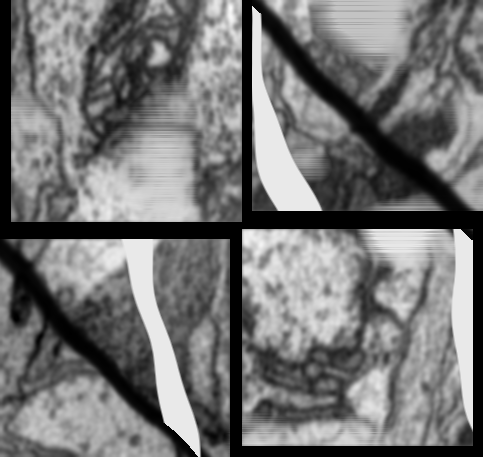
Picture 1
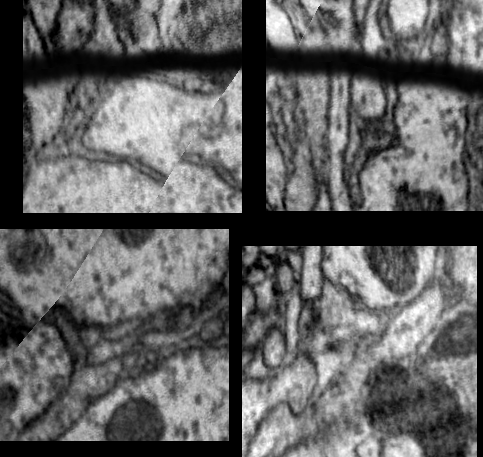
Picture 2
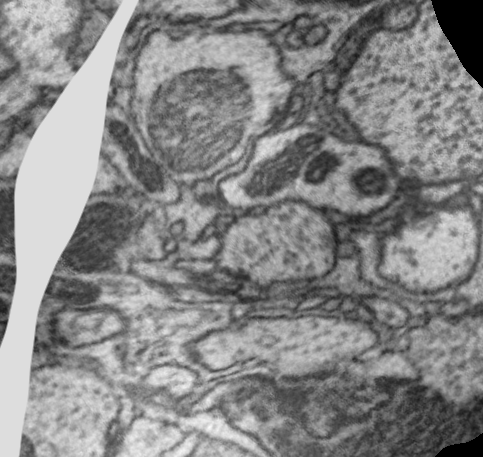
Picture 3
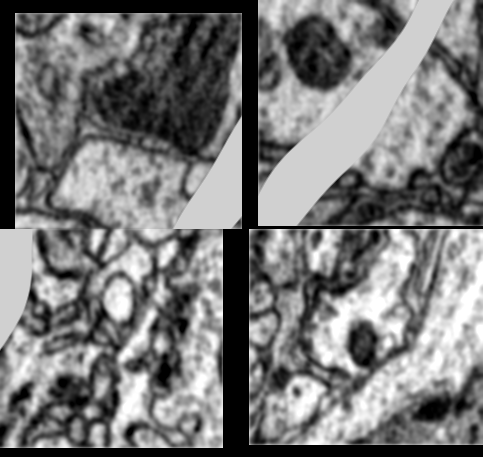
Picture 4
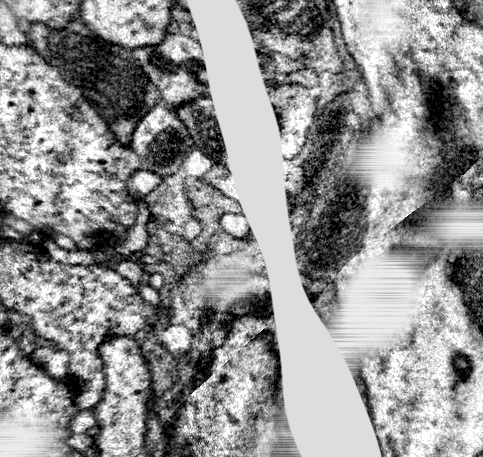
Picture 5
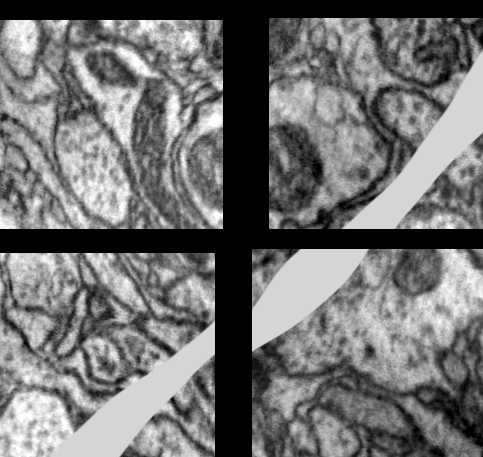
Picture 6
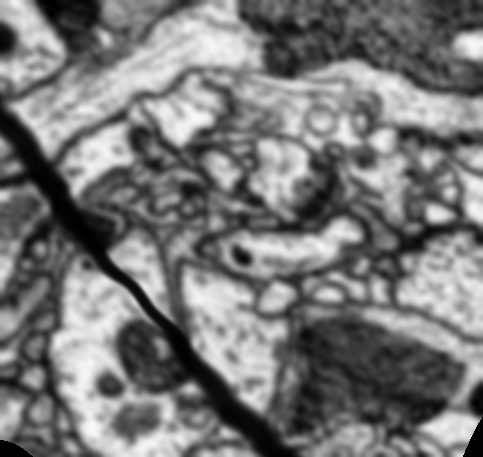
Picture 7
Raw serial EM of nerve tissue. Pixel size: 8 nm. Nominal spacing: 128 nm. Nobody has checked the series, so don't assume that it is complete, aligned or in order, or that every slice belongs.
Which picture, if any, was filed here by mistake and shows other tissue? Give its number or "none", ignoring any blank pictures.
5

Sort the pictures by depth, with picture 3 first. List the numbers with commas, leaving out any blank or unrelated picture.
3, 6, 7, 4, 2, 1

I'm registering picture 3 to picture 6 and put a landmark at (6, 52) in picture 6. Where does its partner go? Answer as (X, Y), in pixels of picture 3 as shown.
(426, 269)

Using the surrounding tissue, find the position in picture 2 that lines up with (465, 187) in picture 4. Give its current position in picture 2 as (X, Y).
(250, 349)

